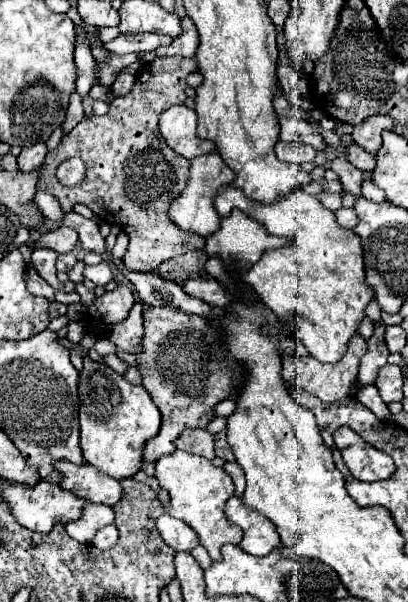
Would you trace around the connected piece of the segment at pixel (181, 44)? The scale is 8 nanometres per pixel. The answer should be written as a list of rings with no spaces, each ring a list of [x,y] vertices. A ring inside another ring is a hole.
[[[184,18],[182,20],[182,34],[178,38],[172,40],[170,46],[160,46],[156,48],[156,56],[188,56],[192,58],[196,54],[196,48],[198,48],[198,32],[196,32],[196,26],[190,18]]]

